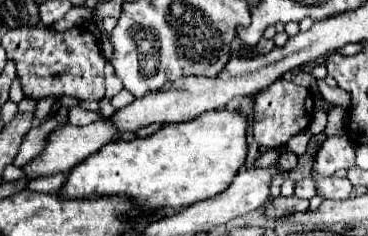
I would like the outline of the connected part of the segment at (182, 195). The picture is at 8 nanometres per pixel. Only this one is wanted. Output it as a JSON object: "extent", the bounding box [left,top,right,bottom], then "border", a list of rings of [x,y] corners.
{"extent":[60,110,248,210],"border":[[[212,110],[204,112],[192,122],[170,122],[164,124],[158,132],[146,138],[132,138],[132,140],[114,140],[104,144],[96,156],[88,156],[88,160],[80,162],[76,168],[70,170],[64,190],[60,194],[64,198],[90,198],[90,196],[110,196],[110,194],[126,194],[146,210],[158,210],[166,206],[184,208],[194,202],[206,200],[224,192],[238,170],[246,162],[248,144],[246,144],[246,130],[248,130],[248,116],[238,110]]]}

